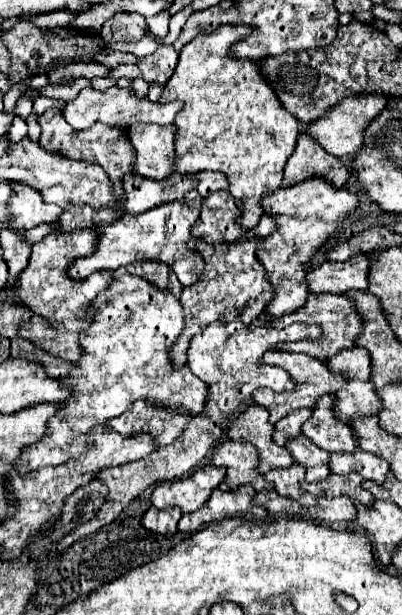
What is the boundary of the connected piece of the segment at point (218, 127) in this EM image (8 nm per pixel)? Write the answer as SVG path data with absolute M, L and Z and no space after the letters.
M222 25L212 35L192 39L182 49L174 75L160 97L160 103L164 99L184 101L184 109L174 119L174 125L178 125L176 171L184 175L224 171L230 181L228 191L242 207L238 221L248 229L254 229L264 213L262 197L282 185L282 169L300 135L298 119L282 105L270 81L262 75L260 63L230 55L230 47L252 31L248 25Z

